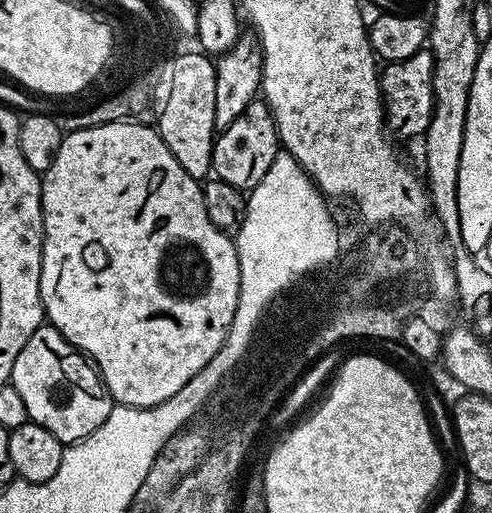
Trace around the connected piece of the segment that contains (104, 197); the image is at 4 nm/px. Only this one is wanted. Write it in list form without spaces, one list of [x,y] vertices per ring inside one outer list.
[[[144,122],[124,123],[103,123],[67,133],[62,146],[58,146],[54,166],[42,174],[40,201],[44,215],[44,249],[40,267],[40,297],[47,323],[57,328],[79,352],[88,357],[108,387],[113,401],[135,408],[149,408],[164,404],[171,396],[178,394],[178,390],[182,390],[182,386],[186,386],[186,382],[190,382],[190,378],[194,378],[194,374],[198,374],[198,370],[202,370],[202,366],[218,354],[230,330],[230,322],[234,322],[234,310],[238,306],[240,263],[235,239],[210,222],[201,185],[193,176],[186,174],[186,170],[182,170],[178,158],[170,154],[159,131],[155,127],[147,128]]]

